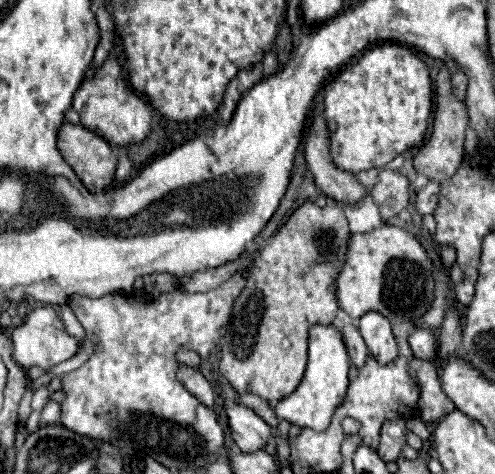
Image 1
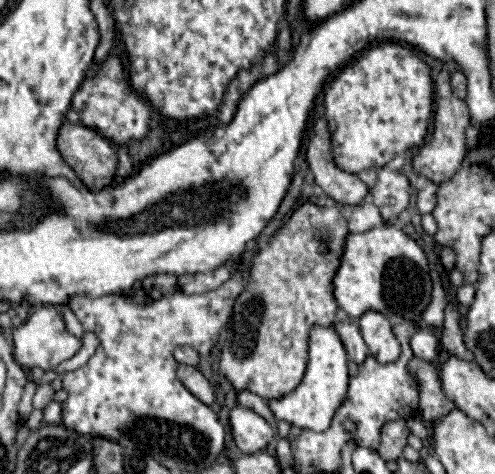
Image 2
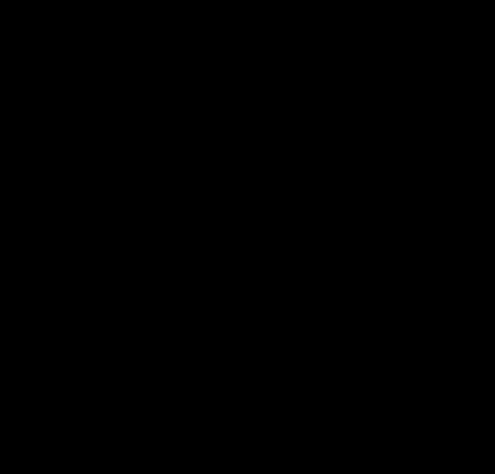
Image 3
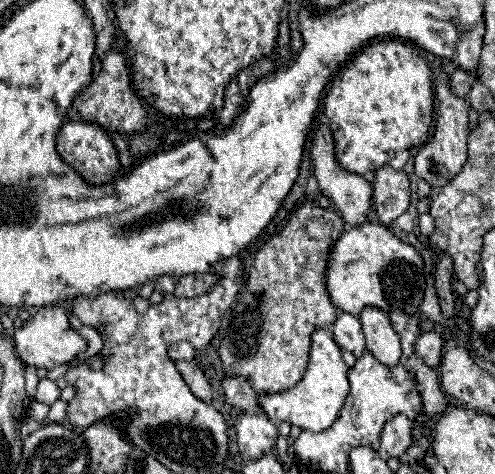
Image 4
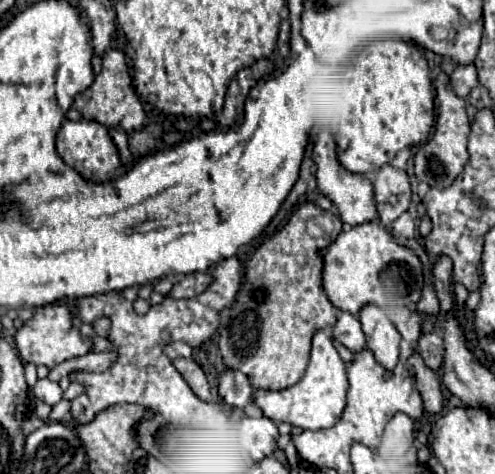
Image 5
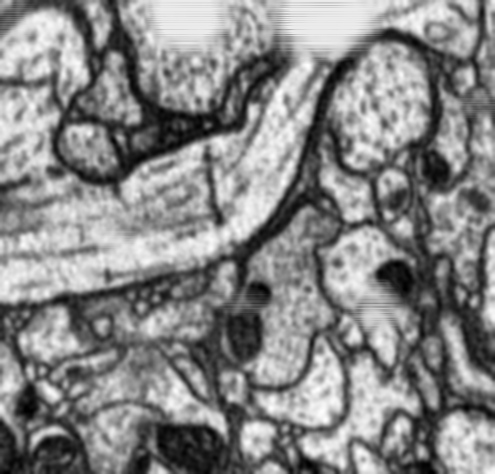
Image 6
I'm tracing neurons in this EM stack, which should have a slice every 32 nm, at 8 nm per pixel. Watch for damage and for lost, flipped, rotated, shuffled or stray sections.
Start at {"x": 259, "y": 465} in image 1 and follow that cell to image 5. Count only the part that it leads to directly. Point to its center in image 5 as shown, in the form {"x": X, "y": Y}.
{"x": 270, "y": 473}

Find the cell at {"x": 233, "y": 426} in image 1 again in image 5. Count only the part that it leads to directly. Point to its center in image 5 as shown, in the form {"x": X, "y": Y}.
{"x": 257, "y": 436}

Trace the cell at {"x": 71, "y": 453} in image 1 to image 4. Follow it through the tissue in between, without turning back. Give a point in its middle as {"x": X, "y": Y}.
{"x": 52, "y": 453}

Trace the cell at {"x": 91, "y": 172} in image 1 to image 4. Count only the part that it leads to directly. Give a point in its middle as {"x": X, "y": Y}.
{"x": 86, "y": 147}

